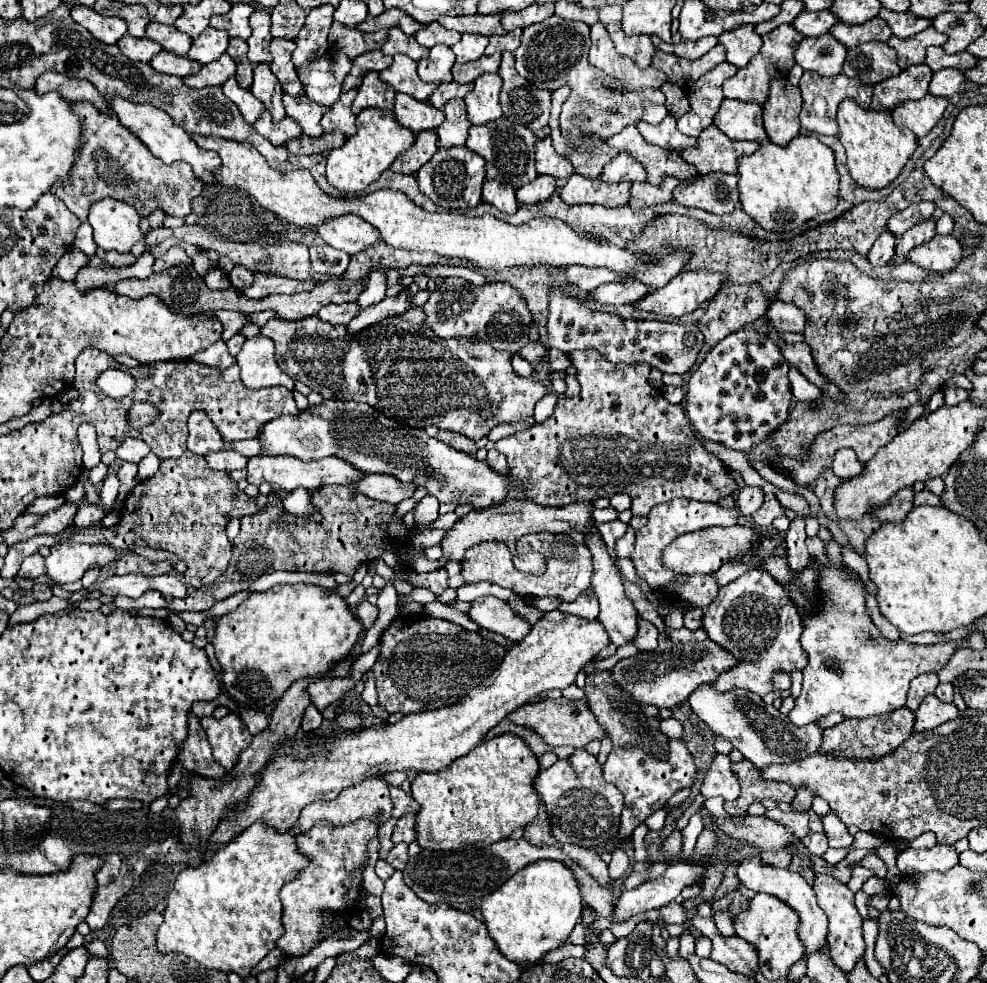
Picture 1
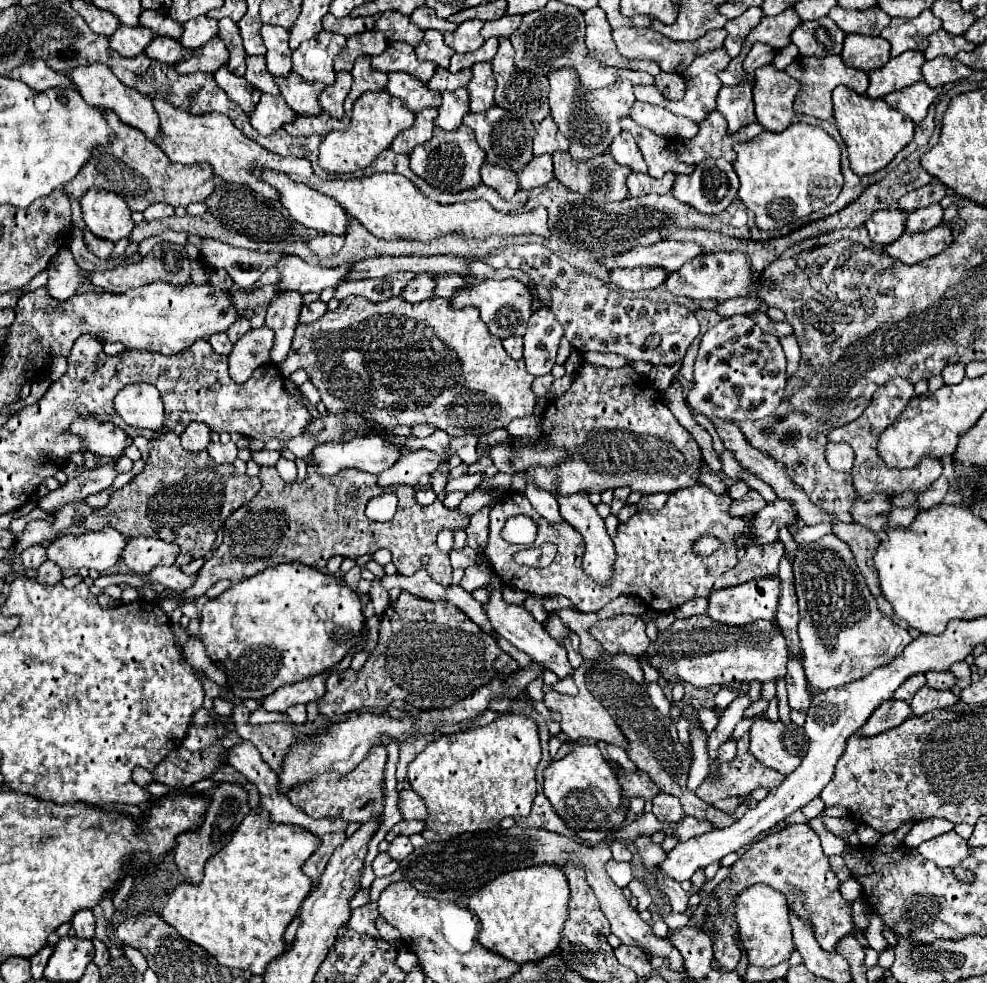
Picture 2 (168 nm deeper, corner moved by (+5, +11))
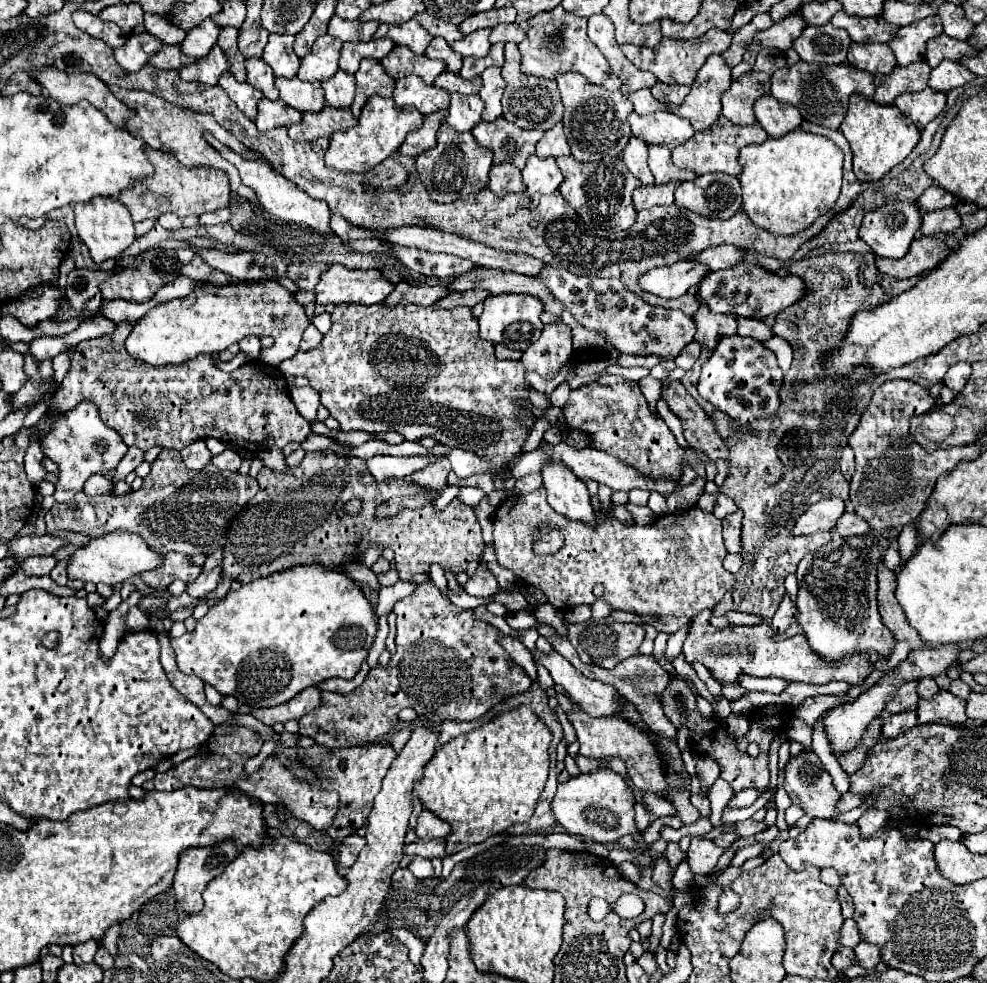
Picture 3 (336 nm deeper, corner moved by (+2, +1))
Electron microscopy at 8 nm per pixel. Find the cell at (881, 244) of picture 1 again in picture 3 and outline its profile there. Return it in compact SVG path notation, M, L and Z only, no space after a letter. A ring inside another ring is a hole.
M889 202L883 208L867 212L859 230L859 238L883 258L901 258L907 254L919 224L921 214L915 204Z

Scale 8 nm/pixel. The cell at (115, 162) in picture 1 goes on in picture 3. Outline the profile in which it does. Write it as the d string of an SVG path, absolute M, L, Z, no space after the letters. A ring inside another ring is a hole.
M151 146L145 148L145 154L155 168L153 178L147 176L115 196L129 208L133 222L141 222L145 218L159 218L165 212L175 212L179 218L191 214L199 216L203 212L215 212L229 204L229 180L225 172L217 172L213 168L183 168L171 154L165 154Z

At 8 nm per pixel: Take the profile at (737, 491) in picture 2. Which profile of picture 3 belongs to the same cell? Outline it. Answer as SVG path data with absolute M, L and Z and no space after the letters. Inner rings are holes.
M719 494L717 496L717 504L715 504L715 510L713 510L713 514L717 518L723 520L727 514L733 514L735 510L737 510L737 504L729 496L725 496L725 494Z

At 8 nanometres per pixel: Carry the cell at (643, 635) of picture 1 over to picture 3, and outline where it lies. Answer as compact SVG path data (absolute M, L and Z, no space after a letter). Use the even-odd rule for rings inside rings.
M609 618L587 620L583 624L567 624L567 628L569 628L569 642L579 652L579 658L587 664L595 664L601 668L615 668L615 664L627 660L629 656L637 656L639 646L645 638L645 630L639 624L621 624Z

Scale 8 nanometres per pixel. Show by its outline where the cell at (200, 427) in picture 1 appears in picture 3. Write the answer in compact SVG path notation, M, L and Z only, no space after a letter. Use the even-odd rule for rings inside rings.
M195 440L195 444L189 444L187 448L181 450L181 458L187 468L191 470L201 470L211 462L211 452L205 444L205 440Z

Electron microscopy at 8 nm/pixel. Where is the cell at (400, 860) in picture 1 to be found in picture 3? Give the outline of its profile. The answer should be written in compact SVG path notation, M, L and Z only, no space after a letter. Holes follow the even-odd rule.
M413 856L411 864L407 866L407 870L415 876L415 878L429 878L433 876L433 866L427 858L421 858L421 856Z

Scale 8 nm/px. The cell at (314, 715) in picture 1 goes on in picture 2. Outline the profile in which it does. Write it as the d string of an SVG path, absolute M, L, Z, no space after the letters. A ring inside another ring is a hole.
M290 706L286 710L286 714L288 714L290 722L294 722L294 724L304 724L306 722L306 706Z

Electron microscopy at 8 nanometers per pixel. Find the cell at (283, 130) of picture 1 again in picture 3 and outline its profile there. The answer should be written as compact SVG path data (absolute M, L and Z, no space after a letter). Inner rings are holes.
M267 98L259 100L259 114L255 118L257 130L265 132L265 130L273 130L273 128L281 128L281 126L291 126L291 124L299 124L301 120L301 112L297 112L295 108L283 104L281 100L271 102Z

